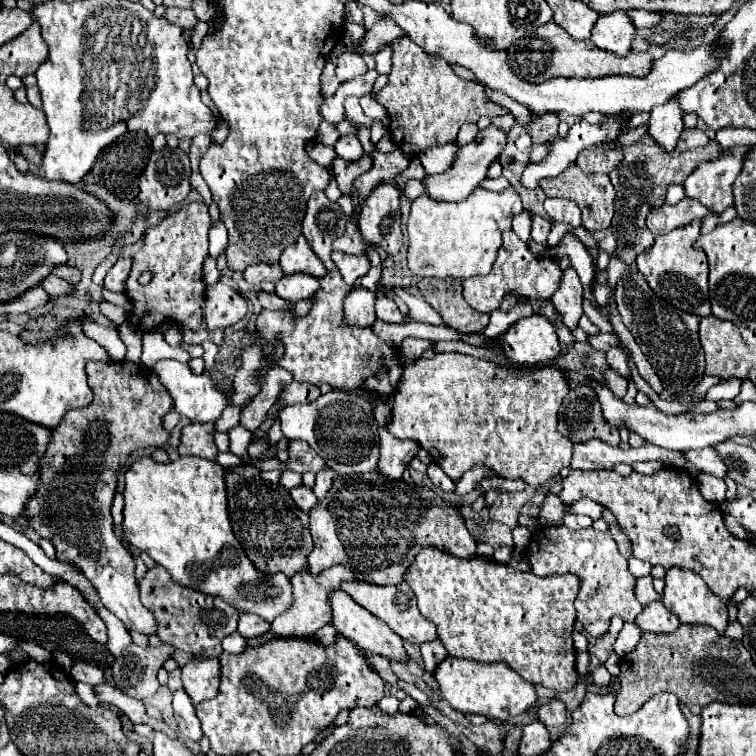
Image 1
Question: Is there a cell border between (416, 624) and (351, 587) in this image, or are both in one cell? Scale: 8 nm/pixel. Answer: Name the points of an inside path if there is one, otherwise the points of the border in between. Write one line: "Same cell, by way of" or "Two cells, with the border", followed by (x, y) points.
Same cell, by way of (410, 626)

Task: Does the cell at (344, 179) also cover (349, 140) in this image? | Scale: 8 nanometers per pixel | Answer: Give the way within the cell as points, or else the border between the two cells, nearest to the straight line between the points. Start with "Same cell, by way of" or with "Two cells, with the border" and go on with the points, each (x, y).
Two cells, with the border (337, 156), (340, 156), (342, 159), (345, 159), (349, 162), (356, 162), (358, 159), (361, 159), (361, 156), (364, 156), (365, 154)

